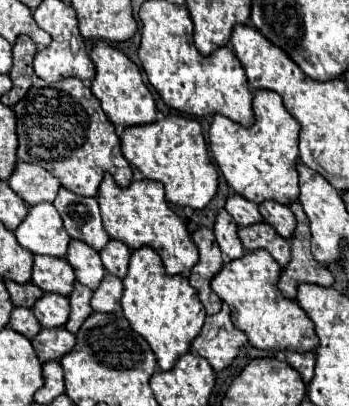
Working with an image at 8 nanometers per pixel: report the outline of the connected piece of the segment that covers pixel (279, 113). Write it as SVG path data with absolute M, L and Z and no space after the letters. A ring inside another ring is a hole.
M257 91L253 99L255 125L245 129L235 121L215 115L209 129L211 155L227 179L229 187L253 201L277 201L281 205L291 205L299 199L297 185L297 163L299 163L299 123L285 109L283 99L273 91Z

